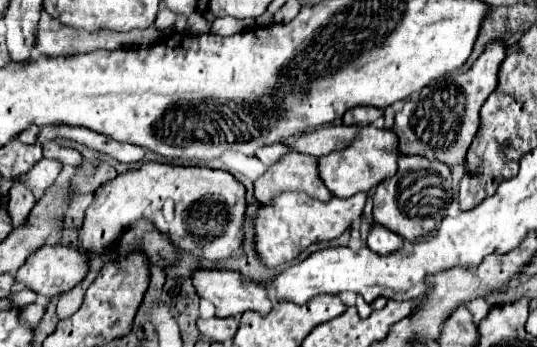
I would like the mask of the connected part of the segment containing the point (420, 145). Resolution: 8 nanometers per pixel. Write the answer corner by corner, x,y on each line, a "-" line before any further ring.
499,42
487,46
483,56
475,60
465,74
451,74
425,86
419,96
405,100
403,110
395,114
395,132
399,134
401,154
417,154
427,160
439,160
447,166
465,164
467,150
479,130
479,110
497,86
497,70
505,58
505,48

